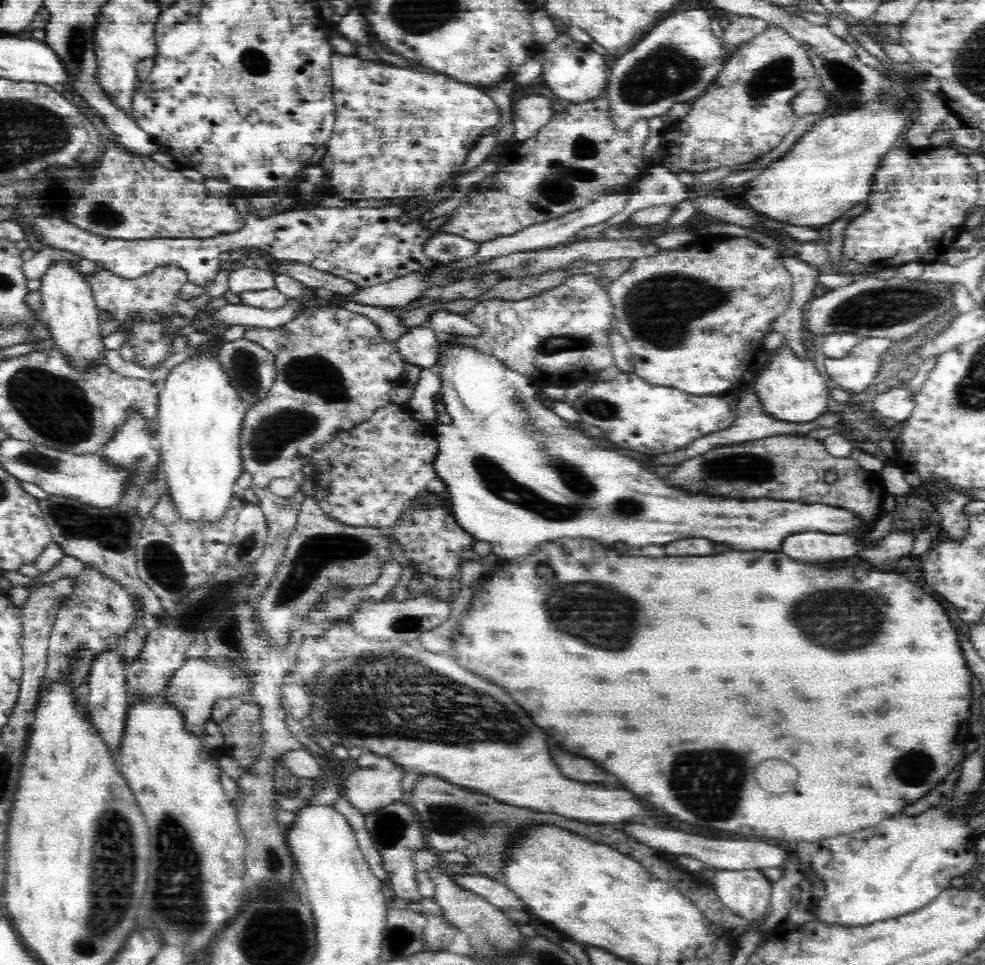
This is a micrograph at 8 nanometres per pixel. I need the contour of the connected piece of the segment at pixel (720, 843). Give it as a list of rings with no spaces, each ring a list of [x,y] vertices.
[[[628,824],[626,830],[636,836],[640,842],[664,850],[670,854],[686,854],[697,860],[702,860],[707,867],[720,870],[750,870],[763,868],[776,868],[786,862],[786,852],[778,846],[770,846],[758,840],[712,840],[696,834],[688,834],[682,830],[668,830],[668,828],[650,828],[644,824]]]

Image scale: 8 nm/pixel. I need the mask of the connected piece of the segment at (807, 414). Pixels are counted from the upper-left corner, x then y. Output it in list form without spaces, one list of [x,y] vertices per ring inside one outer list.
[[[782,344],[776,351],[769,353],[765,368],[756,379],[756,394],[762,403],[762,410],[772,419],[788,423],[810,423],[828,411],[832,401],[830,388],[826,387],[824,377],[812,359],[796,357],[794,350]]]

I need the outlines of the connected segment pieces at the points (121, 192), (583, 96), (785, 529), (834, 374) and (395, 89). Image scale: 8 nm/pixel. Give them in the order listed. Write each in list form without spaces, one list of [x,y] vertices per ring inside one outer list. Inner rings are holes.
[[[110,148],[101,157],[102,164],[94,170],[94,180],[92,184],[88,184],[86,190],[84,190],[84,196],[80,198],[80,202],[76,204],[74,212],[68,214],[66,220],[70,220],[68,223],[74,224],[74,226],[88,231],[92,235],[102,236],[106,239],[124,239],[124,240],[144,240],[144,239],[163,239],[163,238],[191,238],[191,239],[210,239],[213,236],[228,235],[231,232],[239,231],[245,226],[245,217],[238,212],[238,208],[231,202],[229,196],[224,196],[224,190],[218,192],[218,194],[212,194],[206,189],[204,183],[198,183],[186,178],[182,175],[181,170],[168,170],[164,166],[154,162],[154,160],[147,159],[146,156],[128,156],[127,152],[123,152],[120,148]]]
[[[564,31],[546,45],[542,57],[545,61],[542,79],[554,96],[570,103],[580,103],[598,98],[606,91],[609,67],[608,62],[604,62],[606,56],[598,54],[588,44],[572,40]]]
[[[464,344],[444,348],[444,356],[448,362],[440,368],[441,401],[454,422],[436,425],[438,456],[434,460],[434,471],[446,483],[448,496],[452,496],[452,516],[456,516],[464,532],[492,542],[493,553],[498,558],[513,560],[530,556],[538,544],[560,538],[592,538],[602,544],[626,542],[630,546],[668,544],[680,538],[708,538],[732,544],[736,550],[780,550],[784,538],[794,532],[820,530],[838,535],[854,534],[854,528],[864,528],[862,520],[852,512],[826,504],[798,504],[766,498],[740,502],[670,488],[660,482],[648,466],[644,468],[636,462],[636,456],[606,450],[606,446],[590,442],[594,438],[558,416],[550,406],[544,408],[534,398],[540,386],[532,386],[526,376],[508,368],[496,356]]]
[[[865,337],[846,356],[824,358],[824,370],[835,386],[851,394],[868,388],[880,372],[882,354],[894,346],[887,338]]]
[[[334,51],[331,74],[335,125],[332,136],[325,142],[326,154],[320,165],[326,174],[325,183],[334,190],[333,195],[350,202],[370,198],[432,198],[442,184],[458,172],[478,139],[500,120],[500,109],[485,89],[457,82],[441,73],[388,66]]]

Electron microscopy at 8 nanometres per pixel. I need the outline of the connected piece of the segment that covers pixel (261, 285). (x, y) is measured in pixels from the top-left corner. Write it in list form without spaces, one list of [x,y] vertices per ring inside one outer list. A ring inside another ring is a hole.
[[[251,266],[234,268],[229,274],[228,284],[229,290],[236,295],[248,290],[266,290],[276,286],[272,272]]]

